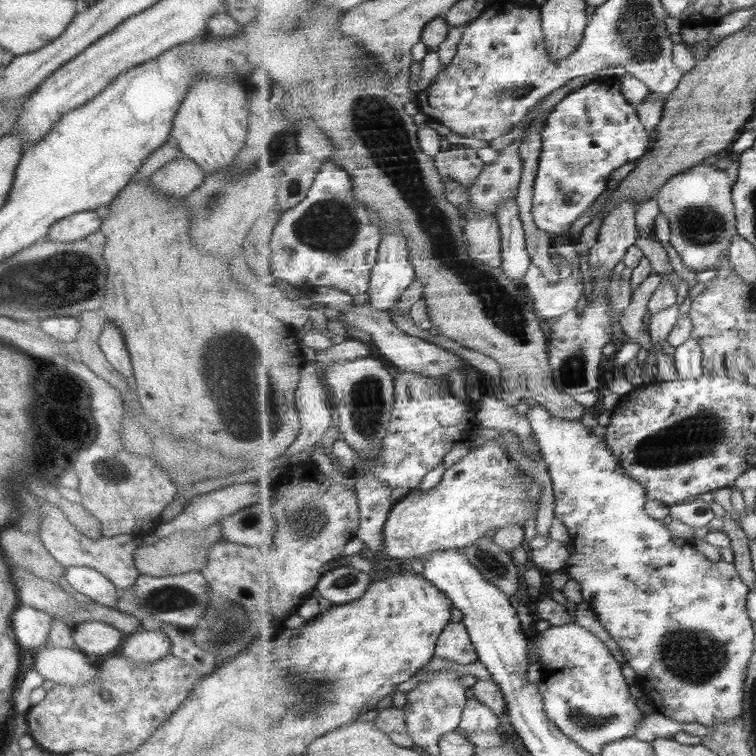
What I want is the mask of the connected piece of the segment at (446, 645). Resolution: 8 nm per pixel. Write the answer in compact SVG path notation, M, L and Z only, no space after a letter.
M464 622L450 624L439 637L436 658L443 658L457 662L458 664L473 664L479 662L479 655L471 635L467 631Z

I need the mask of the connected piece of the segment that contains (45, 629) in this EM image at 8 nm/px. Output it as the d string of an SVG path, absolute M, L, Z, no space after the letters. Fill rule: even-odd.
M19 604L11 612L11 629L19 648L36 651L46 642L53 618L45 612Z

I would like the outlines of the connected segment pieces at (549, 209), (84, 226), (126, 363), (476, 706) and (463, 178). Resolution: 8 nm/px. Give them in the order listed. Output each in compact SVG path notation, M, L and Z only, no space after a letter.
M615 77L593 80L566 95L555 106L554 111L546 116L542 136L543 154L540 158L532 211L537 228L551 236L569 233L574 227L574 222L582 218L583 214L595 204L595 201L609 190L611 174L617 168L647 155L651 142L647 128L643 126L635 108L627 102L623 94L620 79Z
M93 210L76 212L54 222L47 231L46 241L71 243L85 239L100 227L101 220Z
M106 320L106 325L103 327L98 338L98 345L104 357L122 378L126 379L132 375L130 356L123 342L123 337L120 335L119 329L112 322Z
M471 695L463 711L461 730L466 734L473 732L491 732L499 730L503 719L496 716L495 711Z
M457 144L451 145L445 152L439 152L434 156L434 161L442 178L451 179L465 188L477 181L486 166L478 155L478 150Z

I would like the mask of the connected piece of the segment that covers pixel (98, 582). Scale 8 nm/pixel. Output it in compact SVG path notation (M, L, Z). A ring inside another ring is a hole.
M68 566L64 572L65 581L71 589L88 597L92 602L115 609L117 589L106 576L87 566Z

